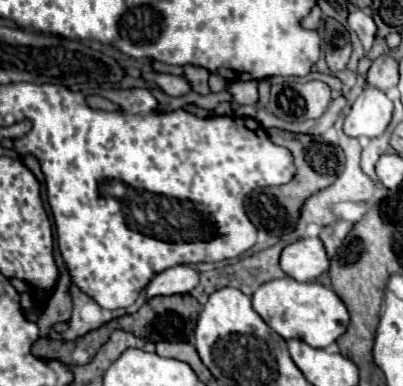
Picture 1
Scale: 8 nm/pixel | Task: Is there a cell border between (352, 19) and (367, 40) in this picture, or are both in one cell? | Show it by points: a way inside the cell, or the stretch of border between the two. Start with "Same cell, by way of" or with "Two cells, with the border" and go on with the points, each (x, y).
Same cell, by way of (359, 30)

